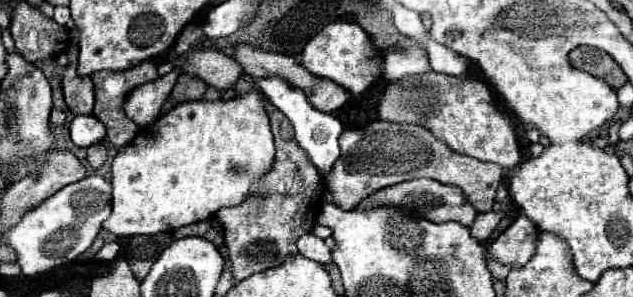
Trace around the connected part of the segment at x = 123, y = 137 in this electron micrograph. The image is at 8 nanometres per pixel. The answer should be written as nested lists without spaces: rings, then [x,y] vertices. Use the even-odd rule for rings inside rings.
[[[144,61],[132,69],[126,69],[126,71],[118,71],[118,73],[112,73],[112,71],[98,71],[92,75],[92,81],[94,81],[94,89],[96,89],[96,105],[94,105],[94,117],[100,119],[104,125],[106,125],[106,137],[108,141],[116,147],[116,149],[124,149],[138,133],[138,125],[134,121],[130,121],[122,109],[122,103],[126,99],[126,95],[136,89],[138,85],[144,85],[144,83],[150,83],[150,81],[156,81],[160,75],[158,75],[158,69],[152,61]]]

